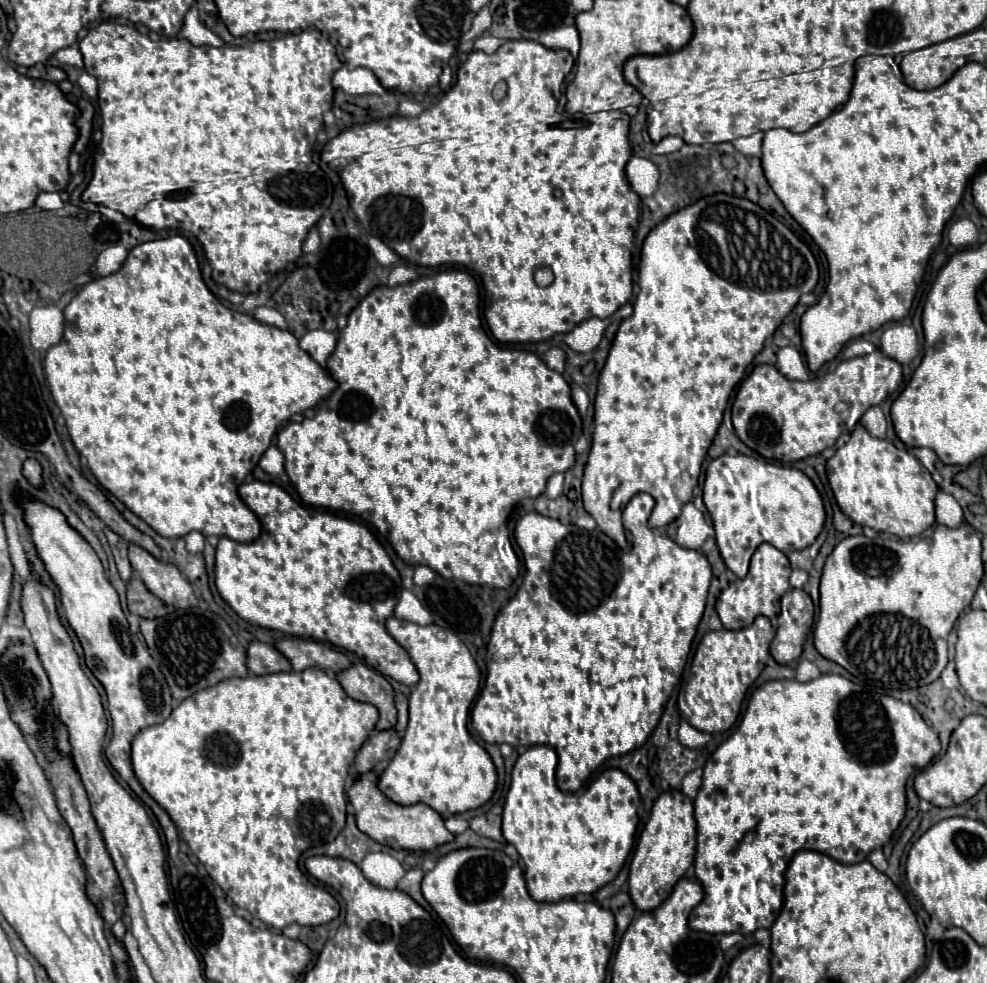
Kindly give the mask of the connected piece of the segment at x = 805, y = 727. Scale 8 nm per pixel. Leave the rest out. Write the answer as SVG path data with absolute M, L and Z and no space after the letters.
M819 675L813 681L799 683L795 679L783 679L783 681L767 681L761 687L753 691L747 703L747 711L737 727L737 731L723 741L711 759L703 767L703 783L693 799L693 811L697 821L697 853L695 853L695 875L705 891L703 901L689 913L689 927L695 931L705 931L713 935L721 933L753 933L759 927L769 929L773 921L777 919L783 903L783 885L785 885L785 867L789 865L789 859L801 851L801 849L813 849L819 853L825 853L833 857L839 863L859 863L865 861L867 855L873 849L881 849L893 831L899 827L901 819L905 817L905 781L907 777L923 769L931 763L931 759L939 753L939 737L937 733L923 721L923 717L917 713L915 707L909 703L903 703L899 699L893 699L889 695L871 695L865 693L865 687L855 685L853 681L841 677L841 675Z

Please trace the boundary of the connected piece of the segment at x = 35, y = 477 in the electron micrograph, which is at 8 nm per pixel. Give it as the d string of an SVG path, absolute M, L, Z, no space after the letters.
M27 459L23 465L23 475L29 479L33 485L41 485L41 465L35 459Z

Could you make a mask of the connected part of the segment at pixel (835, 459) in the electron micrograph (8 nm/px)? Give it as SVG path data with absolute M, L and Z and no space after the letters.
M857 425L849 441L837 449L837 453L827 461L827 479L841 511L855 523L867 525L875 531L891 533L901 539L917 537L935 523L935 495L939 491L931 473L907 451L897 449L891 441L871 437L865 427Z

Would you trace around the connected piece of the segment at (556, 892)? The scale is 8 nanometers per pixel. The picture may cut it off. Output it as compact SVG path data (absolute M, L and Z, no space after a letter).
M535 745L527 749L523 755L519 755L513 767L511 787L503 805L503 837L519 851L525 865L523 873L527 889L535 901L561 901L577 893L589 895L613 881L623 867L627 855L631 853L635 829L639 823L637 807L641 803L641 797L637 795L637 787L629 779L629 775L619 769L609 769L585 791L563 793L555 783L555 767L557 753L551 747Z

